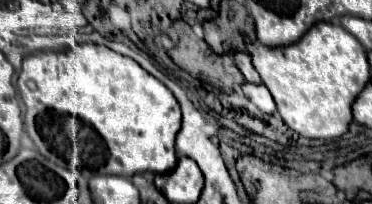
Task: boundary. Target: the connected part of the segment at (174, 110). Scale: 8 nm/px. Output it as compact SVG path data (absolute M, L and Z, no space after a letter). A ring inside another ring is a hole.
M77 44L73 48L67 48L63 52L35 52L29 54L27 58L23 58L23 68L21 74L17 78L17 86L21 92L21 100L25 104L25 130L29 134L29 138L35 142L37 150L47 158L53 160L55 164L59 164L59 158L63 164L67 164L71 170L79 170L83 176L89 174L119 174L119 176L133 176L137 172L153 172L153 174L165 174L169 170L175 168L177 164L177 156L175 156L175 134L181 128L181 110L179 104L175 100L175 96L167 90L165 84L161 84L155 76L151 76L149 72L145 72L135 60L129 60L101 44Z

